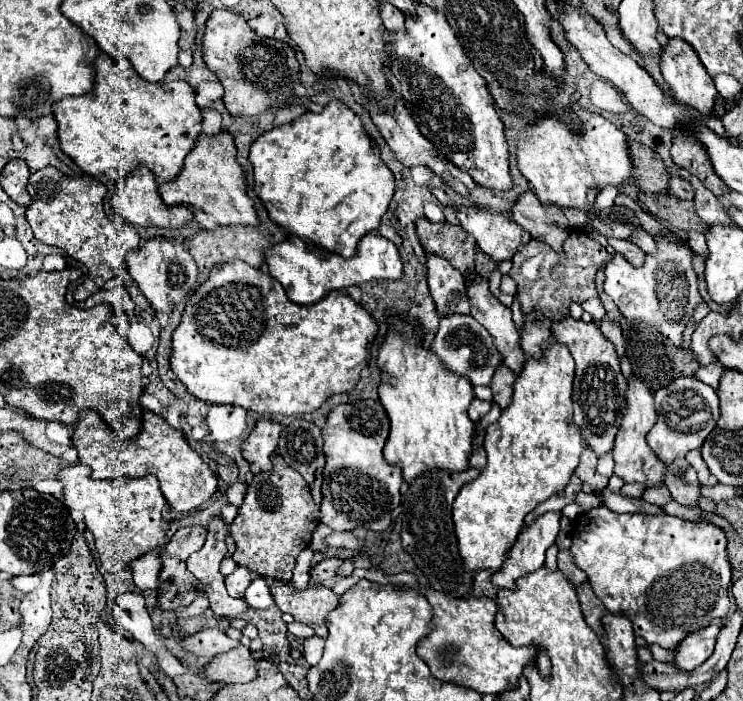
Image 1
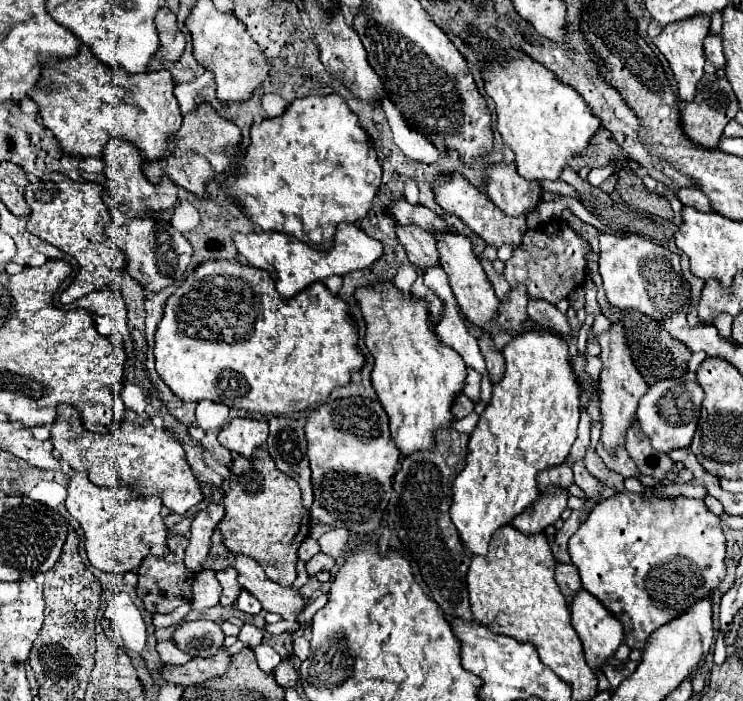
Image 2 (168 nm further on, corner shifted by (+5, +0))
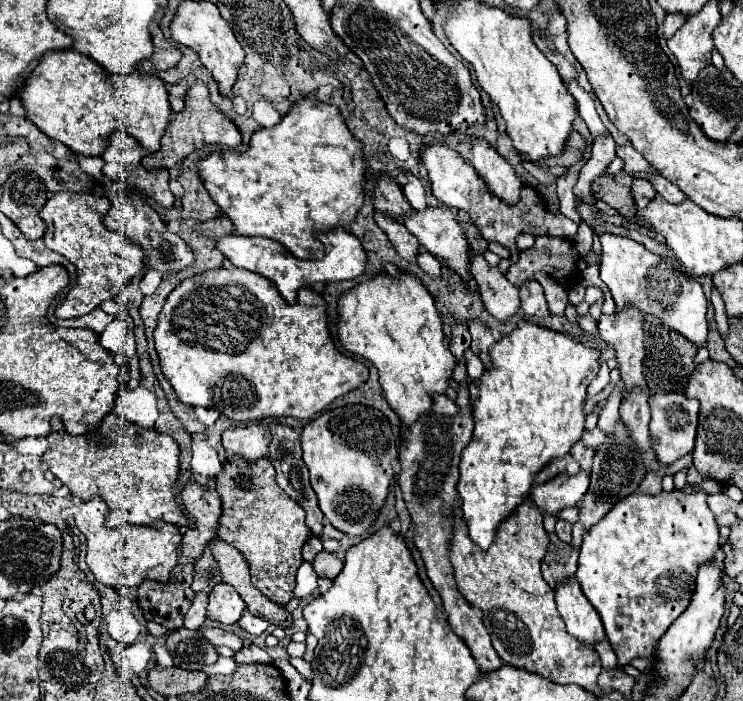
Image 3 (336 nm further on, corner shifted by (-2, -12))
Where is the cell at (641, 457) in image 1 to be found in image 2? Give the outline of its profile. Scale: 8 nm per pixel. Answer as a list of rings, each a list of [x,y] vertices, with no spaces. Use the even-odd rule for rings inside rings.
[[[612,324],[610,332],[600,336],[600,358],[602,358],[602,372],[600,372],[600,388],[602,388],[602,446],[610,452],[614,452],[618,446],[624,446],[626,440],[626,432],[628,428],[636,422],[636,408],[638,408],[638,400],[646,394],[648,384],[644,382],[644,378],[640,376],[640,372],[636,370],[632,358],[630,358],[630,350],[626,346],[626,338],[622,332],[622,324]]]

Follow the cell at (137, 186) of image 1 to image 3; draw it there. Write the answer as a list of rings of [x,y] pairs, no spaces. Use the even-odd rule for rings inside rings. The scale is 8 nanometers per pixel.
[[[113,132],[109,136],[109,144],[107,144],[107,148],[105,148],[103,156],[101,156],[105,160],[103,174],[109,176],[111,180],[121,180],[121,182],[125,182],[131,188],[137,188],[141,194],[147,194],[147,196],[155,198],[163,208],[171,208],[173,202],[175,202],[175,196],[169,190],[169,172],[163,170],[163,168],[159,172],[147,172],[141,166],[141,156],[143,156],[143,148],[131,134]]]

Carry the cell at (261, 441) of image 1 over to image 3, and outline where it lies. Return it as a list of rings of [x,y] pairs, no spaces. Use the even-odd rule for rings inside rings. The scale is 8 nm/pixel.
[[[265,424],[239,426],[223,432],[223,446],[227,456],[239,454],[245,460],[257,460],[267,456],[267,448],[271,442],[271,432]]]

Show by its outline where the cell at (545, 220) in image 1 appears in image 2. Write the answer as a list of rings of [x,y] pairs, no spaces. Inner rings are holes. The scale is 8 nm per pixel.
[[[498,164],[488,170],[488,198],[506,216],[528,216],[542,204],[542,188],[524,180],[514,164]]]

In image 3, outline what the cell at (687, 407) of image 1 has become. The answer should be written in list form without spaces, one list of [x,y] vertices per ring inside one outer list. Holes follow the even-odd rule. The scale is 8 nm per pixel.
[[[655,394],[649,398],[649,406],[651,406],[649,436],[651,444],[655,444],[655,454],[659,456],[659,462],[673,464],[677,458],[693,452],[699,400],[691,400],[685,394]]]

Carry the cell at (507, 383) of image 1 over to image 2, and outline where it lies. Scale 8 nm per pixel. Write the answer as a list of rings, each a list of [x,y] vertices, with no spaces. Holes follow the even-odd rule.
[[[488,332],[480,334],[478,336],[478,344],[480,344],[480,350],[486,358],[486,370],[488,370],[488,376],[490,380],[494,380],[494,384],[498,380],[502,380],[502,374],[504,374],[504,356],[494,348],[492,344],[492,338]]]

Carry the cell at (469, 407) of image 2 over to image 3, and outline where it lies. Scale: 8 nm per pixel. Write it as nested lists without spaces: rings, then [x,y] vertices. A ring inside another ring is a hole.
[[[435,394],[435,398],[433,398],[433,410],[439,412],[439,414],[453,416],[455,414],[455,402],[449,400],[445,394]]]

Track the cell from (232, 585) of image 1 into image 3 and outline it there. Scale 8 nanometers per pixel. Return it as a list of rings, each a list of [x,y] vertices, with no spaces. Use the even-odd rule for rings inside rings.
[[[217,584],[209,592],[209,606],[207,606],[207,620],[221,622],[225,626],[235,624],[245,610],[241,596],[229,584]]]

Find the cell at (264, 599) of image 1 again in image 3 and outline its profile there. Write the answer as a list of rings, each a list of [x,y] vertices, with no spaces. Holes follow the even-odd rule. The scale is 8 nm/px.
[[[243,612],[243,616],[241,616],[241,620],[239,620],[239,626],[241,626],[241,630],[245,630],[245,632],[249,632],[249,634],[253,634],[253,636],[259,636],[259,634],[263,634],[263,632],[267,632],[267,628],[269,628],[269,624],[265,622],[265,620],[259,620],[257,616],[253,616],[251,612]]]

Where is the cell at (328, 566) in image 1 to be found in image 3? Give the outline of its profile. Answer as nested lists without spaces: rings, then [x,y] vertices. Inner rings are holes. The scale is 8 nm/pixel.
[[[321,550],[313,558],[311,564],[313,564],[313,568],[315,568],[315,572],[319,576],[325,576],[329,580],[333,580],[341,572],[341,568],[343,568],[343,562],[337,558],[337,554],[335,552],[327,552],[327,550]]]

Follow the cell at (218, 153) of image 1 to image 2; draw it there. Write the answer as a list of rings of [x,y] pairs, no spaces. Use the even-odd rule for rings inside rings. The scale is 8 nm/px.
[[[202,104],[198,110],[184,114],[182,128],[176,134],[180,140],[174,148],[174,152],[168,158],[154,160],[154,162],[144,162],[144,174],[152,184],[160,184],[164,178],[172,180],[176,186],[186,188],[194,196],[208,196],[208,182],[214,180],[216,174],[222,174],[224,170],[230,168],[234,162],[236,154],[228,150],[238,150],[240,144],[240,128],[226,118],[222,118],[212,106]]]

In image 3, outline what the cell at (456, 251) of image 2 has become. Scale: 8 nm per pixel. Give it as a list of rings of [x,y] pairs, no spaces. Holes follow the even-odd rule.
[[[425,208],[425,210],[411,210],[409,214],[401,216],[403,226],[419,240],[421,248],[427,248],[427,252],[431,252],[433,256],[441,258],[441,262],[449,268],[453,268],[455,272],[459,272],[467,282],[471,282],[471,274],[469,274],[469,242],[461,230],[461,226],[455,222],[453,214],[449,208]]]

